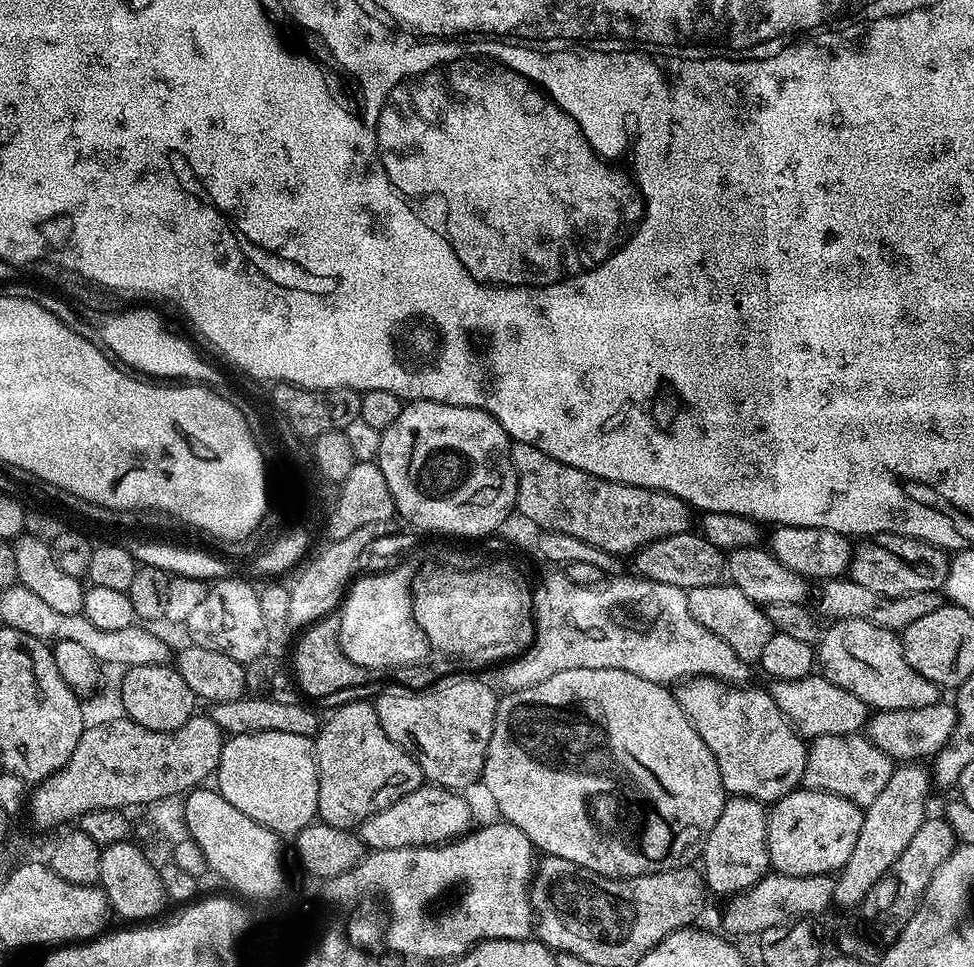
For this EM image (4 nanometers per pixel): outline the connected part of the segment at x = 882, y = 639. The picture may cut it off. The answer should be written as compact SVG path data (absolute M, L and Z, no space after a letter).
M837 620L829 623L818 641L818 668L830 682L842 686L842 690L850 690L854 698L862 698L872 710L922 708L935 704L942 696L938 685L922 678L922 674L906 662L900 636L870 622Z

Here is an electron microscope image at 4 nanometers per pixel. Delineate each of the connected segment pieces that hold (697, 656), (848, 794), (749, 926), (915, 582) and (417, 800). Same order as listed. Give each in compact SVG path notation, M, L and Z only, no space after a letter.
M564 574L550 581L548 593L538 600L532 644L515 658L499 665L500 684L504 690L526 690L530 686L538 686L538 682L546 682L546 678L554 678L554 674L562 674L562 670L583 668L630 670L630 674L638 674L638 678L665 686L675 685L693 676L713 676L725 682L747 681L744 679L748 676L749 665L740 660L738 654L734 654L734 650L730 650L730 646L718 638L718 634L710 634L710 630L694 622L685 589L643 578L628 579L612 578L594 588L578 586Z
M864 734L818 736L807 745L807 749L803 787L815 792L838 794L861 806L874 802L874 798L886 790L886 782L890 782L894 771L893 759Z
M769 871L767 876L761 878L754 886L744 892L735 893L732 900L724 908L723 931L729 937L752 936L759 937L761 932L770 930L770 926L791 924L793 920L813 918L819 912L833 907L835 879L826 876L782 876L779 872Z
M881 532L879 536L861 539L853 547L847 575L858 586L866 586L866 590L883 596L914 594L918 590L940 592L948 577L949 563L950 556L945 549L925 540Z
M422 786L406 794L406 798L398 798L394 806L386 806L386 810L366 818L359 826L358 835L368 850L423 848L449 843L473 827L472 808L460 796L463 795L451 788Z

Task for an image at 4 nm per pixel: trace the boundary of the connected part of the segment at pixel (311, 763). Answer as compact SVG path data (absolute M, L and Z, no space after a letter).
M238 734L228 736L214 773L214 784L222 798L254 818L281 838L295 837L318 816L318 770L313 741L302 734Z

